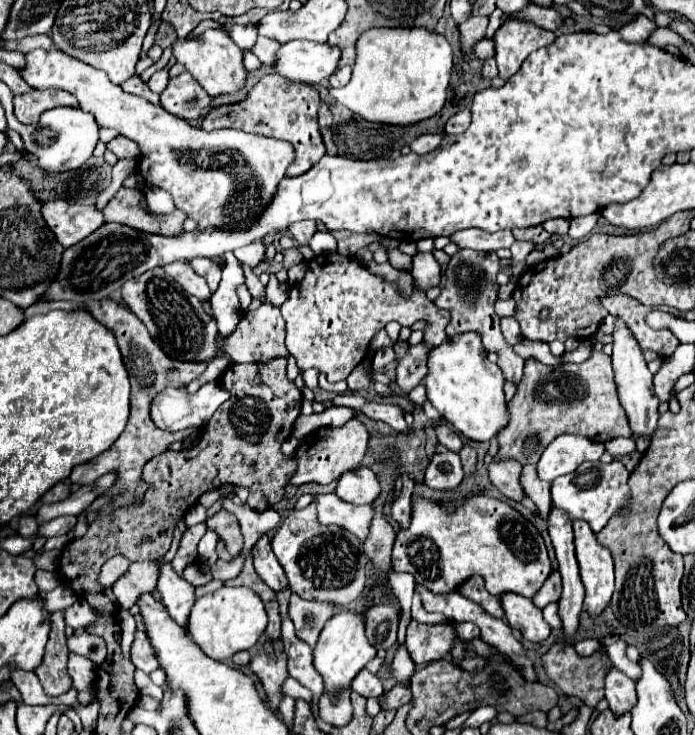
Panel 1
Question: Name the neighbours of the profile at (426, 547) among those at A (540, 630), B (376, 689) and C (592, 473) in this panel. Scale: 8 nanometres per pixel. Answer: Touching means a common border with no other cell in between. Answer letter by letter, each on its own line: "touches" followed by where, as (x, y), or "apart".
A: touches (515, 592)
B: apart
C: apart

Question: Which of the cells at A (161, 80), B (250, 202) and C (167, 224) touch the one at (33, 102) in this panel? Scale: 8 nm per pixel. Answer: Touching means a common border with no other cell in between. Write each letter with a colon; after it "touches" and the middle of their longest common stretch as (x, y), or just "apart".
A: apart
B: touches (61, 89)
C: apart

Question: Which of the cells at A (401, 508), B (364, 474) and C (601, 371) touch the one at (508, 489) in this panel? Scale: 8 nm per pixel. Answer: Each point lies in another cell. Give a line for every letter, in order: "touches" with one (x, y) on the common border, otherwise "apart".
A: apart
B: apart
C: touches (511, 459)

